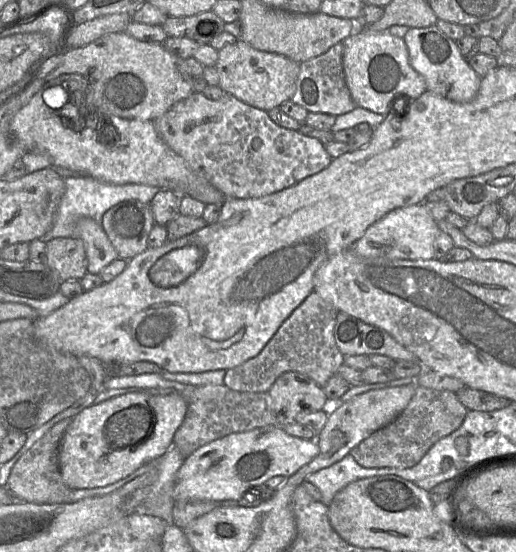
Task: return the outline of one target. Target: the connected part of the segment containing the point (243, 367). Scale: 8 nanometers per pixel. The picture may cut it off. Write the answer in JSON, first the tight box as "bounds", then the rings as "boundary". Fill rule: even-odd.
{"bounds":[223,292,345,392],"boundary":[[[312,292],[282,323],[257,356],[226,370],[223,384],[240,392],[267,392],[281,374],[295,371],[307,375],[323,388],[345,359],[333,333],[338,312],[319,294]]]}

